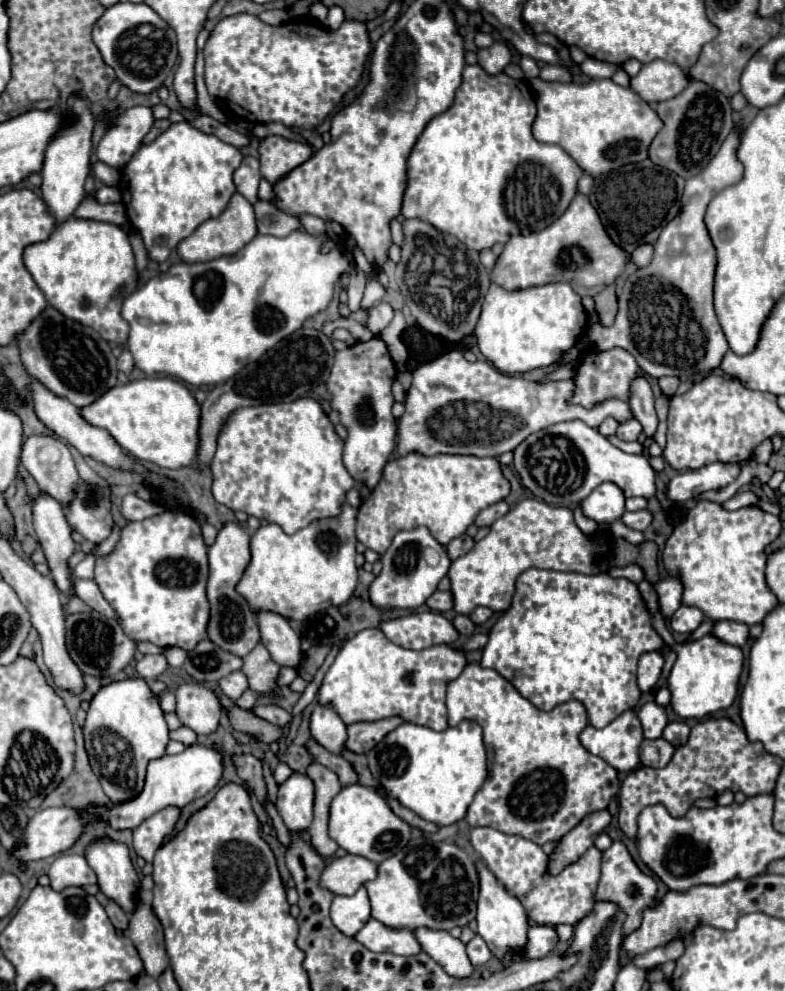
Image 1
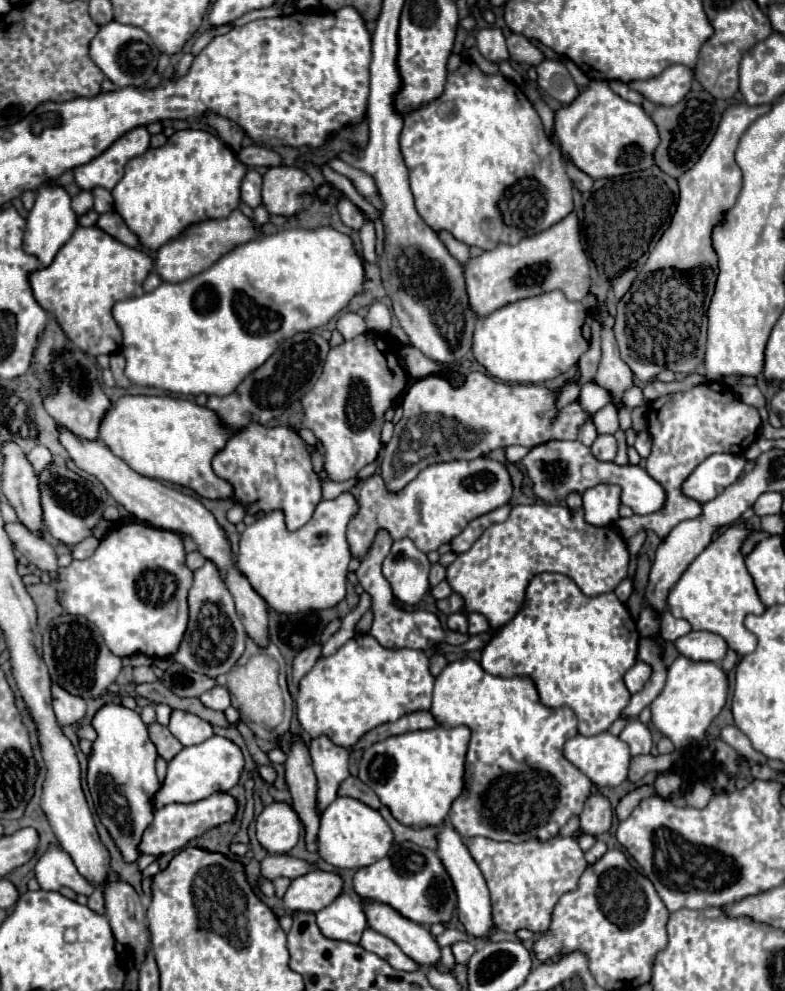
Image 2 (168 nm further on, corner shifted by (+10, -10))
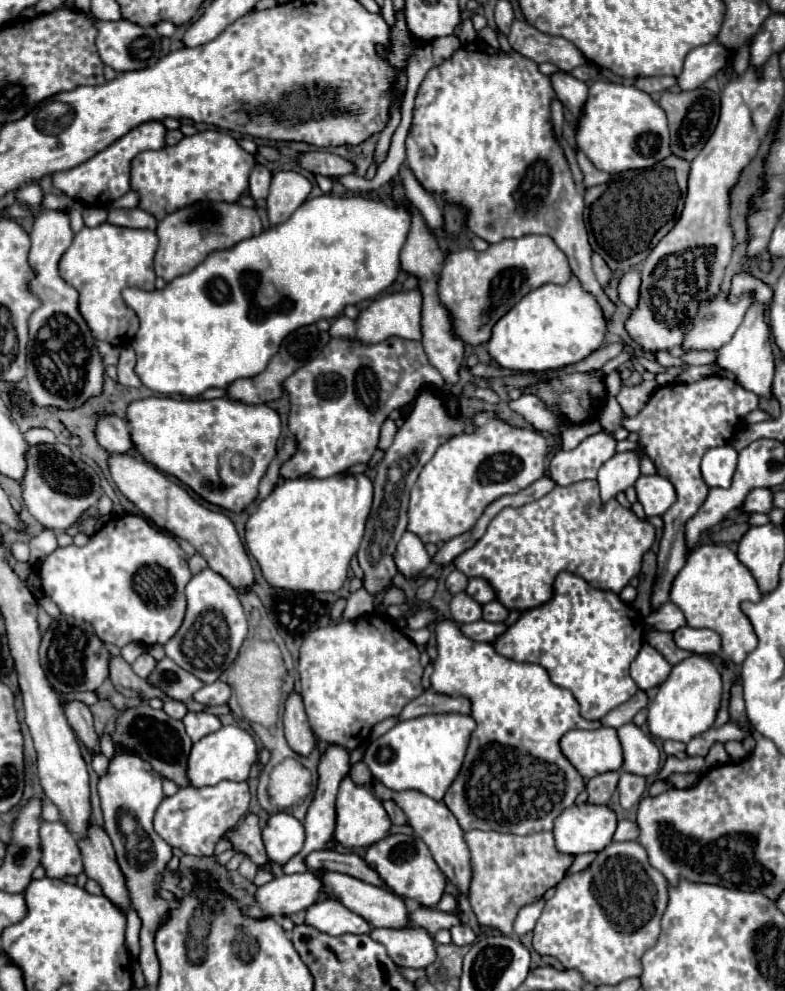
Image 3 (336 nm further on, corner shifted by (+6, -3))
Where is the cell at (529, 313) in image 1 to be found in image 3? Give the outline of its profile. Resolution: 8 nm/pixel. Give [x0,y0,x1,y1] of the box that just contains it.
[487,275,607,371]

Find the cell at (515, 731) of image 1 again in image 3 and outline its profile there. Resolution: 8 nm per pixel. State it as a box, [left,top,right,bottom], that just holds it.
[431,619,601,835]

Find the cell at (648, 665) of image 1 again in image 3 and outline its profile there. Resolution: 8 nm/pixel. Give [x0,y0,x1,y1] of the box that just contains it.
[631,643,671,691]

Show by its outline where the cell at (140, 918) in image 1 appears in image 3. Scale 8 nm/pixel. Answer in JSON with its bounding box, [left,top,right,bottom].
[77,821,129,909]

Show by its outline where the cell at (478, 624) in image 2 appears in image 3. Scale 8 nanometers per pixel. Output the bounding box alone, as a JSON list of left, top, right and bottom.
[483,601,509,623]

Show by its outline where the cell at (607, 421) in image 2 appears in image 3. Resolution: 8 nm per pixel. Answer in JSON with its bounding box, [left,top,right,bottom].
[605,371,621,395]

